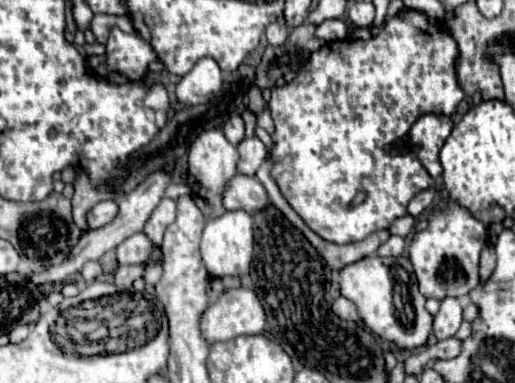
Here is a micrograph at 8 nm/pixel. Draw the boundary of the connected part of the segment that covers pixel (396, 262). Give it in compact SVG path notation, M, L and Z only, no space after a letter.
M368 255L340 269L340 293L354 301L366 327L400 349L422 347L432 331L432 315L424 309L426 299L418 291L414 269L406 257Z

